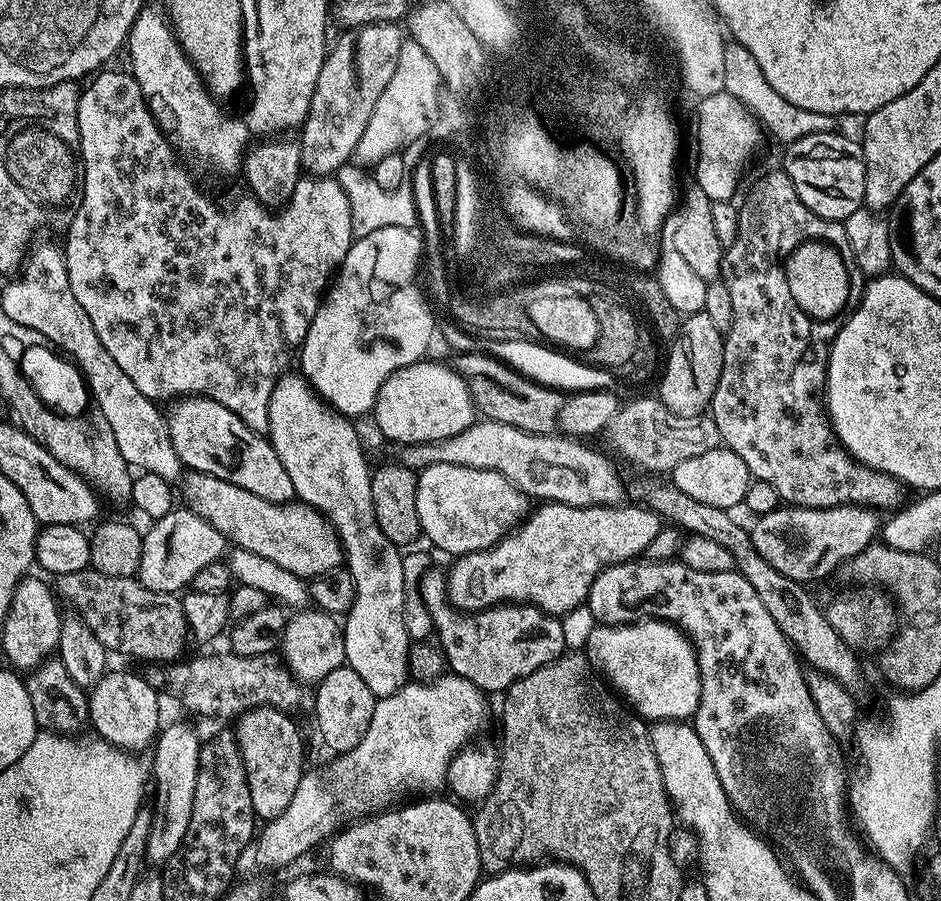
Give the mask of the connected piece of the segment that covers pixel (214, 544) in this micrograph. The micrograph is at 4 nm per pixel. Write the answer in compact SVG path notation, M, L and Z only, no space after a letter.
M187 506L173 507L170 514L151 521L149 532L143 533L144 546L138 579L155 592L179 593L191 585L192 580L206 566L217 563L226 547L223 534L209 520L205 520Z

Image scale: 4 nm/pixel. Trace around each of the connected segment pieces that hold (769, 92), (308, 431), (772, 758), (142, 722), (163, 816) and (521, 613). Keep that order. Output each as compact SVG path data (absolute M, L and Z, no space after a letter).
M730 40L724 46L725 81L724 91L738 98L745 108L757 119L757 121L782 144L789 144L798 138L809 136L814 133L826 133L837 131L840 136L852 142L863 143L865 138L866 122L868 115L865 112L845 112L834 117L832 115L820 114L818 111L802 110L794 106L766 81L757 59L745 47L736 41Z
M288 374L281 377L277 384L277 388L274 390L272 401L270 402L270 422L268 423L267 433L270 435L272 445L278 454L278 458L282 458L282 464L286 466L286 472L290 474L290 480L294 482L296 500L302 504L309 504L312 508L316 509L316 511L324 513L327 517L328 523L331 524L333 531L335 531L336 535L339 537L343 559L346 561L348 573L351 574L352 581L356 587L356 597L352 603L352 609L346 613L346 619L342 624L346 664L351 667L364 682L366 682L370 691L372 691L373 695L377 698L381 696L389 696L404 687L407 679L405 676L408 676L410 672L410 639L407 634L406 625L403 622L404 591L406 589L403 578L403 555L401 549L397 547L397 545L392 544L390 538L386 538L386 534L382 534L380 523L376 520L376 515L374 514L374 502L372 501L372 495L370 494L372 472L370 471L370 467L368 468L367 458L364 457L364 448L360 445L359 434L348 425L351 423L348 423L345 419L336 415L331 409L325 408L322 405L320 398L312 391L308 381L304 379L303 375L292 375L293 374Z
M647 558L624 560L620 564L605 566L596 575L594 582L590 586L590 594L586 601L586 607L592 611L594 618L601 624L631 624L637 620L650 619L667 620L668 623L679 626L687 634L696 649L696 660L700 666L700 681L702 682L700 706L694 717L694 727L698 738L702 738L702 746L706 746L706 750L710 754L710 758L720 779L720 784L727 785L724 790L725 793L732 793L732 796L735 796L736 800L748 803L755 813L755 805L751 800L755 792L755 784L758 783L756 776L790 769L794 778L795 788L806 789L810 785L816 785L817 789L823 793L823 796L819 799L819 805L823 805L827 809L835 809L837 807L838 803L836 803L836 799L840 796L837 783L842 776L842 772L836 758L833 734L822 722L822 718L814 706L814 698L810 698L810 692L804 682L802 668L796 665L796 662L798 663L797 655L785 639L782 630L778 630L774 618L770 618L769 612L766 611L766 606L762 606L762 602L758 599L758 594L754 594L754 586L750 586L750 582L746 582L746 578L739 570L730 572L696 570L684 564L683 559L680 558L662 561L649 560Z
M109 671L88 696L88 718L91 727L105 740L105 745L129 754L138 754L151 745L161 731L160 700L140 676L132 672Z
M172 724L159 733L155 741L156 757L152 760L150 776L156 779L156 808L152 812L152 829L148 835L147 855L166 862L182 846L186 830L190 826L190 814L194 810L194 786L200 769L199 736L188 724Z
M437 566L428 569L418 589L432 619L435 639L440 639L436 640L447 667L455 675L469 680L481 693L503 694L518 678L534 674L534 670L554 662L566 651L561 617L543 612L533 604L505 602L490 608L461 610L449 597L445 569Z

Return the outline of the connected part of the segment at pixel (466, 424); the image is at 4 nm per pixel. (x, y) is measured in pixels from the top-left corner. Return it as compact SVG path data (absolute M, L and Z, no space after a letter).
M425 358L416 364L406 366L390 376L384 383L374 409L376 424L380 432L388 440L396 444L439 444L451 436L457 436L472 427L478 420L476 401L472 398L472 390L467 379L463 380L452 368L444 364L435 364L432 358Z

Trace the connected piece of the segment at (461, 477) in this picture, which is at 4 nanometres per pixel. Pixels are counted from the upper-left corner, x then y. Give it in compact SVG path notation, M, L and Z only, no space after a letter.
M435 464L429 468L419 469L418 482L418 522L421 533L436 548L449 552L452 558L459 558L467 552L480 552L484 548L492 548L504 539L513 528L525 519L524 493L517 490L502 474L490 470L478 470L470 466L454 466L453 464Z

